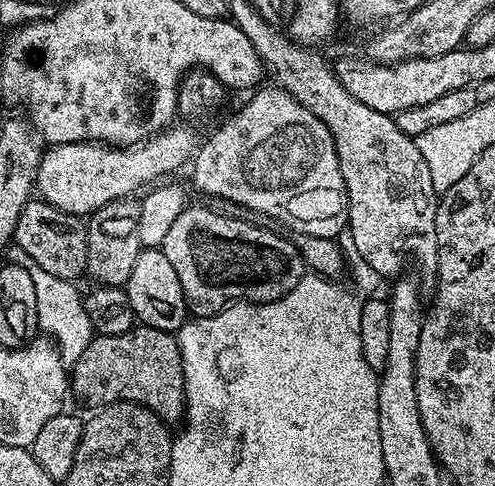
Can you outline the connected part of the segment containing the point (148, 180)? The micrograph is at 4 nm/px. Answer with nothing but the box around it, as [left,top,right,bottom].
[35,124,198,218]

